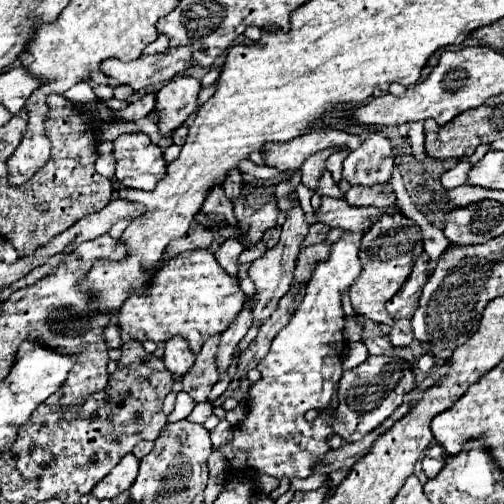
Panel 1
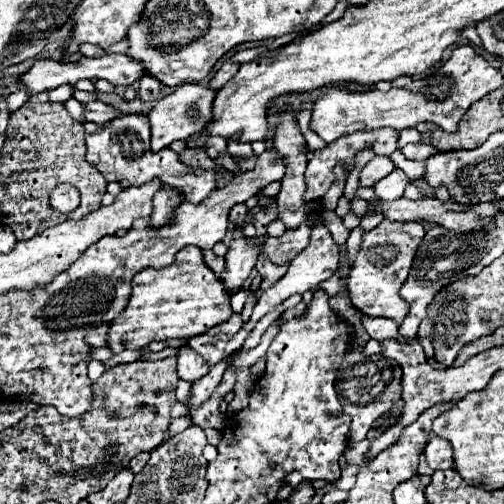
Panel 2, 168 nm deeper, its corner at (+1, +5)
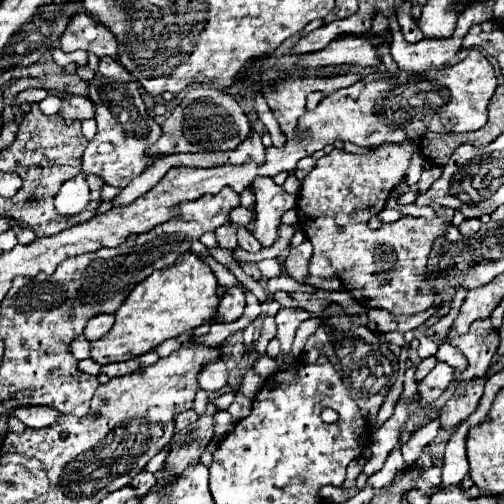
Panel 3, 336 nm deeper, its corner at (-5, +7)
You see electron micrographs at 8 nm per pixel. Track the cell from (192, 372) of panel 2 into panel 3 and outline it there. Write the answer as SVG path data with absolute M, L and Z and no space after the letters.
M213 361L213 365L205 365L203 371L199 371L199 387L205 391L217 391L229 381L229 371L225 367L225 361Z

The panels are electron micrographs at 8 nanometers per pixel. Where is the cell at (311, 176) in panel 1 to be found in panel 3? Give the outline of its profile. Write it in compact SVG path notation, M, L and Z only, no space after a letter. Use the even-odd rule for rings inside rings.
M409 141L379 145L379 149L369 149L363 155L333 149L303 179L297 205L299 225L313 246L309 275L321 278L339 275L343 287L363 307L387 309L393 315L417 315L433 307L435 297L425 281L425 265L435 237L445 231L445 221L439 217L425 221L405 215L375 231L361 221L369 221L385 207L391 189L407 173L413 153L415 147ZM357 218L361 221L356 221Z

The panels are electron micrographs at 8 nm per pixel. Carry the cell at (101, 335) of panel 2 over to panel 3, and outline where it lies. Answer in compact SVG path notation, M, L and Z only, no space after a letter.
M99 315L99 317L93 317L87 325L85 325L85 331L83 335L89 339L89 341L95 341L99 337L103 337L111 327L113 327L113 315Z

